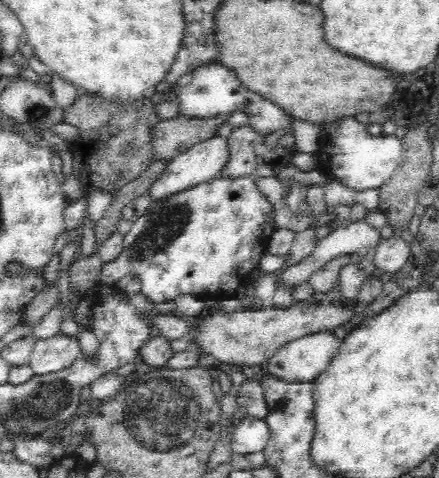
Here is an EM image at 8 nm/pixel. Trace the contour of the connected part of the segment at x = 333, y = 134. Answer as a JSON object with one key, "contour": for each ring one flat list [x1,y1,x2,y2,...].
{"contour":[[353,117,338,119,338,129,322,129,330,136,330,153,317,153,318,164,328,168,338,181,360,192,379,189,394,174,401,156,401,139,392,135,370,135,366,125,360,125]]}

